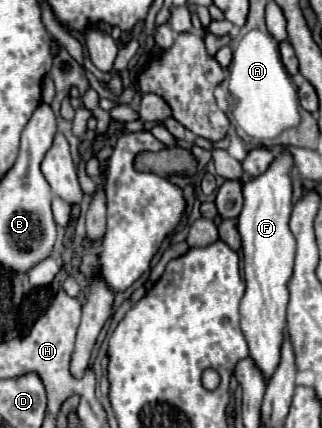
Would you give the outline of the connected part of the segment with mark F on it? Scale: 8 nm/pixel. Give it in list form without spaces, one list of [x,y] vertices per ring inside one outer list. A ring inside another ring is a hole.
[[[213,149],[213,161],[217,167],[217,175],[243,181],[241,185],[245,205],[241,215],[237,217],[237,229],[243,241],[243,277],[247,285],[241,299],[241,329],[249,345],[249,355],[253,357],[253,361],[257,361],[257,367],[269,379],[273,375],[273,369],[277,369],[281,357],[285,309],[289,303],[287,283],[293,273],[295,259],[295,237],[289,229],[289,215],[293,207],[293,155],[289,151],[281,151],[269,165],[269,169],[255,179],[241,177],[241,163],[223,149]]]

